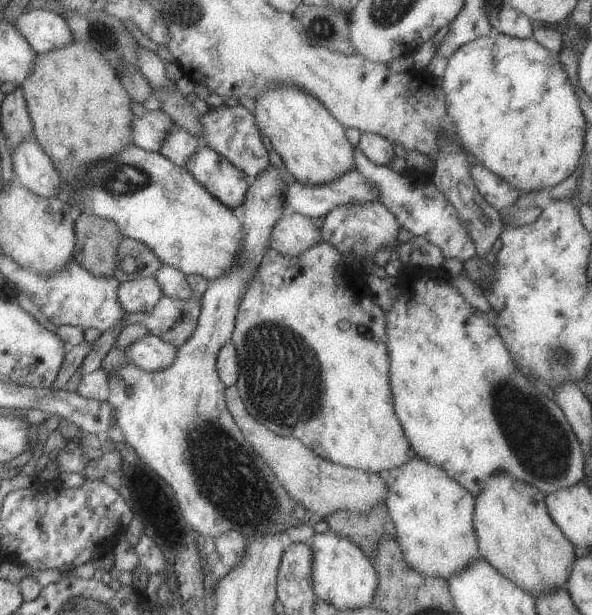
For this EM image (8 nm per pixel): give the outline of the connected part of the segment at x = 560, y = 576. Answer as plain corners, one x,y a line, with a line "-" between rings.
509,473
491,474
481,494
474,498
473,530
480,557
533,598
553,590
567,590
567,578
575,562
573,544
551,520
544,503
544,494
533,486
515,480

